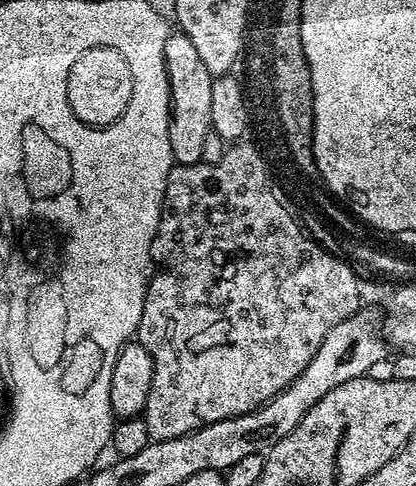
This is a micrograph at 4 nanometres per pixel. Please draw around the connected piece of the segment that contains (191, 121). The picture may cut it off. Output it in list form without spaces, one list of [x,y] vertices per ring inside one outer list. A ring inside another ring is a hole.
[[[178,31],[168,32],[165,43],[165,67],[171,88],[171,118],[169,147],[175,165],[198,165],[202,162],[202,147],[212,131],[213,74],[201,59],[192,40]]]

